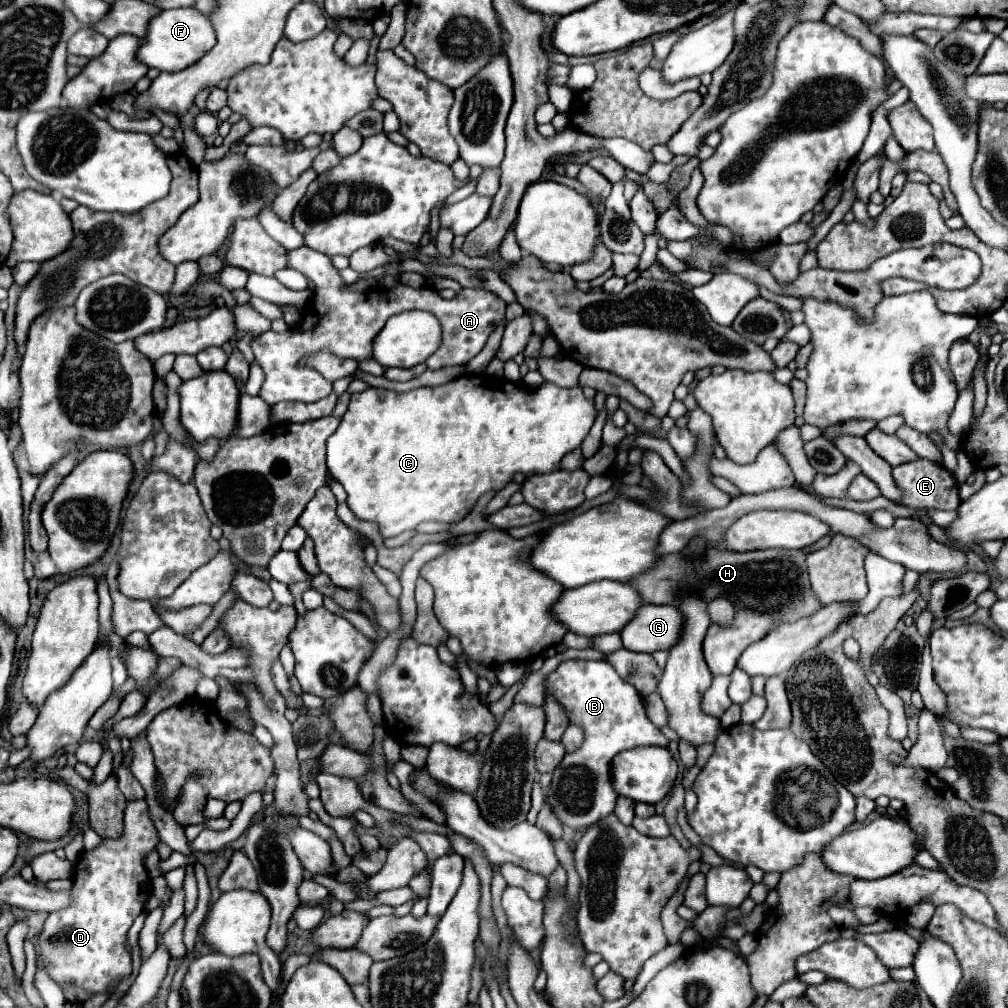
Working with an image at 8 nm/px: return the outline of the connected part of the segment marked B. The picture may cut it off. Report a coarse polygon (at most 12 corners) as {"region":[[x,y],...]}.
{"region":[[568,659],[544,681],[584,743],[548,803],[586,829],[614,811],[612,757],[668,739],[608,661]]}

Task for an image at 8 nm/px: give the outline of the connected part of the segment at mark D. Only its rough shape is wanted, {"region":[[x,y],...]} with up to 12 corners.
{"region":[[128,799],[122,835],[80,855],[40,935],[64,987],[108,993],[152,893],[160,837]]}

